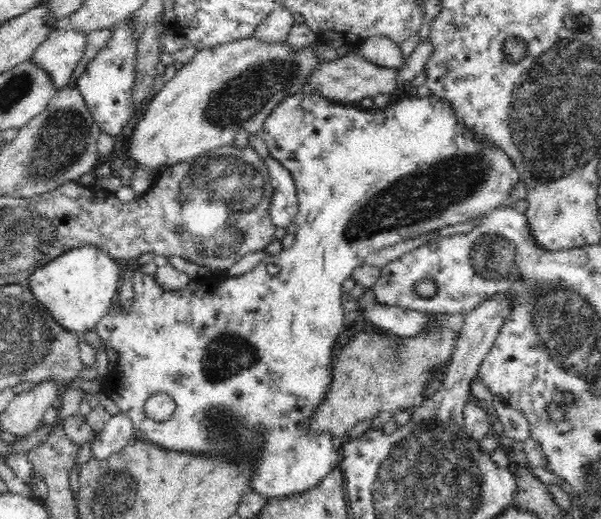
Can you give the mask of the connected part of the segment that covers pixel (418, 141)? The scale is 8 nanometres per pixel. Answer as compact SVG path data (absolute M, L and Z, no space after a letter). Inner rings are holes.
M304 90L285 97L266 118L261 130L261 136L267 145L269 155L278 162L282 162L295 180L299 210L295 217L298 225L294 244L290 248L283 248L278 254L267 255L252 271L245 274L228 277L222 281L212 281L205 277L191 281L186 287L167 291L158 284L154 274L144 274L133 271L134 303L128 313L122 311L119 301L115 300L110 311L96 324L95 331L107 348L118 353L117 361L108 374L108 383L104 385L106 395L126 414L133 423L137 440L149 442L171 451L185 451L192 455L226 455L235 461L242 457L242 453L251 444L258 442L257 460L251 463L250 491L261 496L275 498L300 493L318 485L340 461L340 453L334 450L333 436L328 432L310 432L310 419L318 411L318 407L326 401L328 387L332 383L332 349L336 345L338 335L344 331L343 289L344 281L351 277L353 271L364 264L364 257L383 247L409 241L420 235L451 227L458 223L468 223L482 218L488 212L500 208L501 204L512 198L511 193L521 178L519 172L510 160L508 154L497 145L474 136L463 123L458 121L451 105L443 99L438 100L432 94L427 97L419 95L405 97L397 103L389 104L383 109L375 111L358 110L346 103L332 101L320 94ZM155 393L168 393L176 402L176 411L168 421L150 420L145 412L145 403Z

